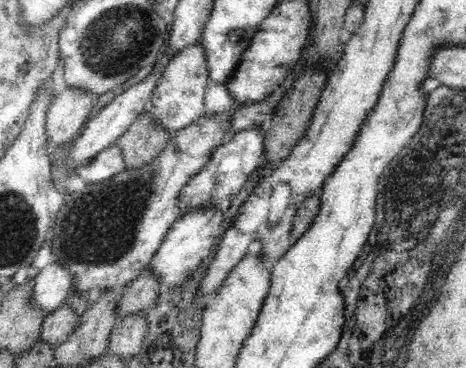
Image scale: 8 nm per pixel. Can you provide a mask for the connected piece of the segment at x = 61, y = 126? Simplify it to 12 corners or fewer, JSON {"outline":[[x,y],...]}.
{"outline":[[68,88],[53,98],[45,120],[56,148],[74,141],[98,95]]}

